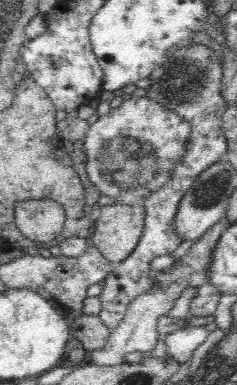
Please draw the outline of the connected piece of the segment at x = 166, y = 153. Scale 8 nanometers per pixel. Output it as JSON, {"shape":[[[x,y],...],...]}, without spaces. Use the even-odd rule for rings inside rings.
{"shape":[[[134,96],[124,100],[119,107],[111,108],[108,113],[100,116],[95,121],[90,121],[84,138],[84,150],[86,150],[87,157],[85,168],[88,179],[96,185],[101,195],[108,195],[119,204],[137,205],[143,203],[150,197],[150,193],[162,189],[168,183],[168,179],[172,175],[172,169],[176,167],[176,163],[186,155],[186,151],[189,149],[189,140],[190,122],[187,122],[186,119],[170,110],[170,108],[166,108],[156,100],[148,98],[148,96]],[[120,135],[146,141],[149,149],[156,151],[156,155],[158,155],[158,175],[150,183],[146,183],[146,187],[140,185],[136,189],[120,189],[118,185],[106,181],[102,177],[102,173],[98,171],[98,163],[94,163],[94,161],[98,161],[104,155],[106,143],[112,137],[120,137]]]}

